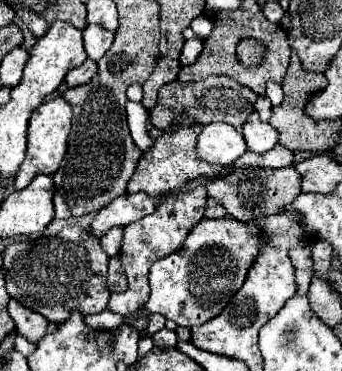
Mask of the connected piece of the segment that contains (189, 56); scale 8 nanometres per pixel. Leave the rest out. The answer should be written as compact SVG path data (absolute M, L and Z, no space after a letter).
M188 39L188 41L184 43L184 47L182 47L180 63L182 63L182 65L190 65L190 63L194 63L194 61L198 59L200 51L202 51L202 41L200 41L200 39Z

